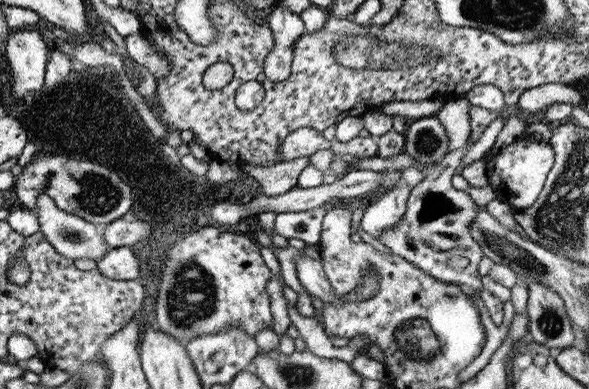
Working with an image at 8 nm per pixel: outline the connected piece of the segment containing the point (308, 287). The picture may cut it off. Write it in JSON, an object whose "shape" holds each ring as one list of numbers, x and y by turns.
{"shape":[[303,253,300,257,294,258,294,265,296,277,307,294,320,299,323,304,327,302,332,304,340,300,339,295,332,292,319,260]]}

